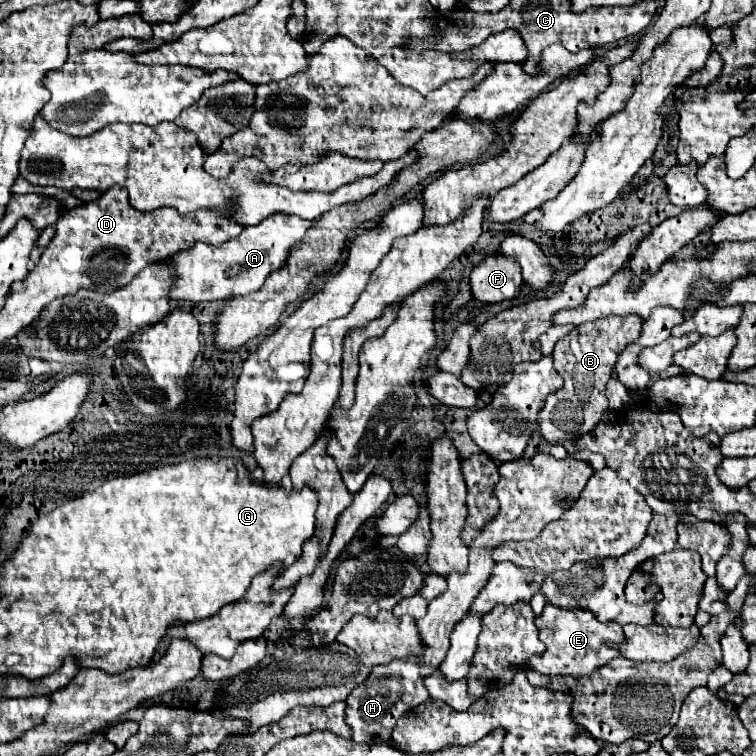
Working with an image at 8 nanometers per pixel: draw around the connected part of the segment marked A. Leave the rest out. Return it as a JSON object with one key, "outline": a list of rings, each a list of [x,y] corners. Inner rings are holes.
{"outline":[[[273,214],[271,218],[263,220],[257,226],[243,228],[243,232],[237,238],[225,242],[223,246],[197,242],[191,250],[183,250],[171,256],[171,260],[175,260],[173,266],[177,268],[179,274],[171,290],[171,298],[205,302],[205,300],[225,300],[257,292],[269,274],[285,266],[293,246],[303,240],[311,224],[313,222],[301,220],[299,216]]]}

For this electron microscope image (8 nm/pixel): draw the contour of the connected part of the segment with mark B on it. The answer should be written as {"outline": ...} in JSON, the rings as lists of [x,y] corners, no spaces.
{"outline":[[[635,314],[627,316],[607,316],[595,322],[575,326],[563,340],[557,342],[553,350],[555,370],[565,378],[563,388],[547,396],[547,402],[537,418],[537,432],[547,444],[559,444],[566,440],[578,439],[588,433],[601,418],[601,412],[607,408],[605,384],[611,378],[613,366],[617,362],[619,348],[635,342],[643,330],[643,320]]]}

